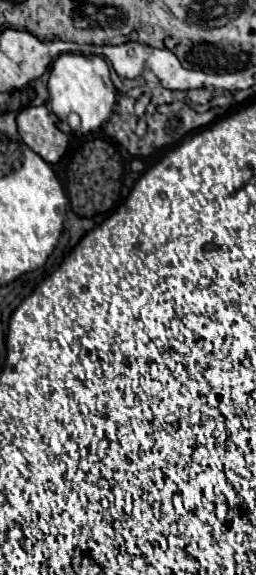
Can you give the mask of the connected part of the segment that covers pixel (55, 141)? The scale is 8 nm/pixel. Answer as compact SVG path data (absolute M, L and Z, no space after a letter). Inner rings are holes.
M46 105L22 109L16 121L22 141L44 161L56 163L66 153L68 135L58 129L58 119Z

